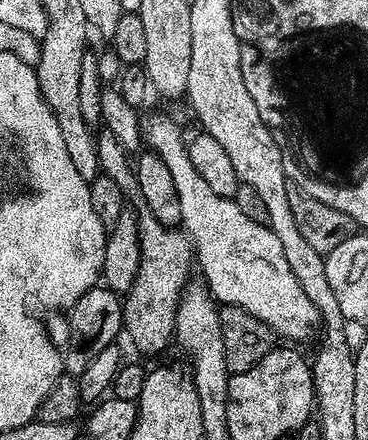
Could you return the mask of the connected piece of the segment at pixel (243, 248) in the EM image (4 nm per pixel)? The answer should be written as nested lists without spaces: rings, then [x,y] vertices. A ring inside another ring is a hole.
[[[146,115],[141,116],[142,120],[142,141],[149,150],[154,151],[160,157],[160,161],[164,161],[164,165],[168,165],[169,171],[172,173],[172,181],[176,185],[176,193],[180,193],[180,213],[182,214],[181,226],[184,228],[185,234],[188,236],[192,246],[193,254],[196,256],[197,266],[202,266],[204,282],[210,288],[210,294],[219,304],[239,307],[248,313],[252,313],[252,317],[260,317],[260,321],[267,323],[275,333],[279,336],[287,335],[290,339],[306,339],[320,324],[320,314],[316,305],[312,303],[309,297],[304,293],[304,289],[300,285],[300,281],[296,281],[296,273],[292,273],[292,269],[288,267],[288,261],[284,257],[284,245],[280,245],[280,237],[276,237],[276,233],[270,226],[265,223],[257,223],[252,221],[252,217],[247,217],[245,213],[240,213],[240,205],[236,205],[233,199],[228,197],[220,197],[220,193],[212,193],[212,188],[200,178],[200,173],[196,173],[196,169],[192,165],[192,157],[188,157],[188,149],[186,148],[187,140],[182,139],[182,131],[178,128],[178,123],[174,119],[169,119],[166,115]]]

